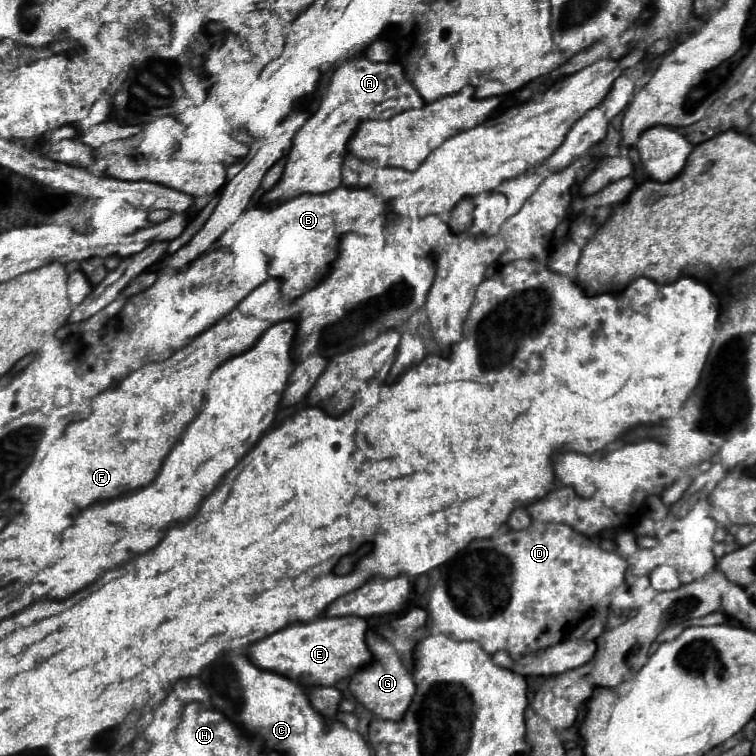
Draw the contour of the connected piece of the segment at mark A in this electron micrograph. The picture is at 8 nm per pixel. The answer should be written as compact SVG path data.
M357 57L351 59L349 67L347 63L339 67L335 77L339 79L331 83L331 87L327 87L319 109L295 133L285 171L275 187L265 191L265 195L259 199L261 207L277 207L283 201L289 201L303 193L319 195L337 189L341 185L341 163L347 153L347 141L361 121L389 119L407 109L425 105L417 89L409 83L403 67L397 63L371 63L365 57Z

